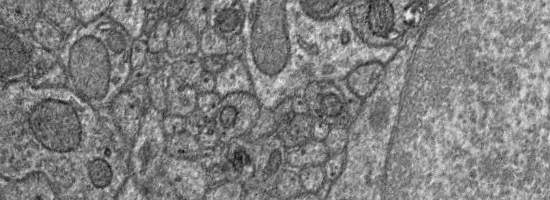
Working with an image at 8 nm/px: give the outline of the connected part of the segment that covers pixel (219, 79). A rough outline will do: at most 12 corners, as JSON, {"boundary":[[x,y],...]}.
{"boundary":[[228,57],[215,75],[213,92],[220,98],[252,92],[242,58]]}

